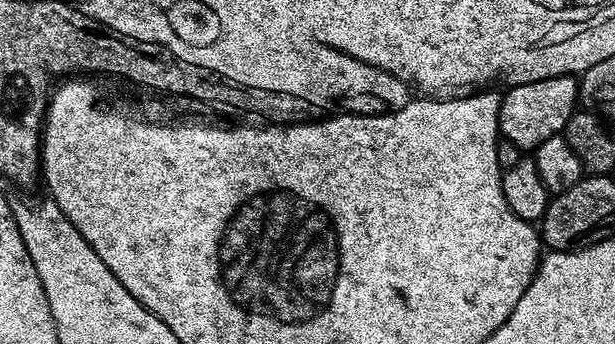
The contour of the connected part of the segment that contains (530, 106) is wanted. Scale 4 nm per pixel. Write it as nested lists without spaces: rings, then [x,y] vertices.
[[[577,76],[546,78],[544,81],[515,84],[507,91],[509,92],[504,93],[501,98],[506,107],[501,107],[498,114],[498,128],[506,127],[501,136],[509,144],[518,139],[515,148],[519,148],[522,143],[528,143],[528,151],[534,151],[541,145],[538,139],[546,141],[565,130],[566,123],[575,112],[578,103],[580,81]]]

